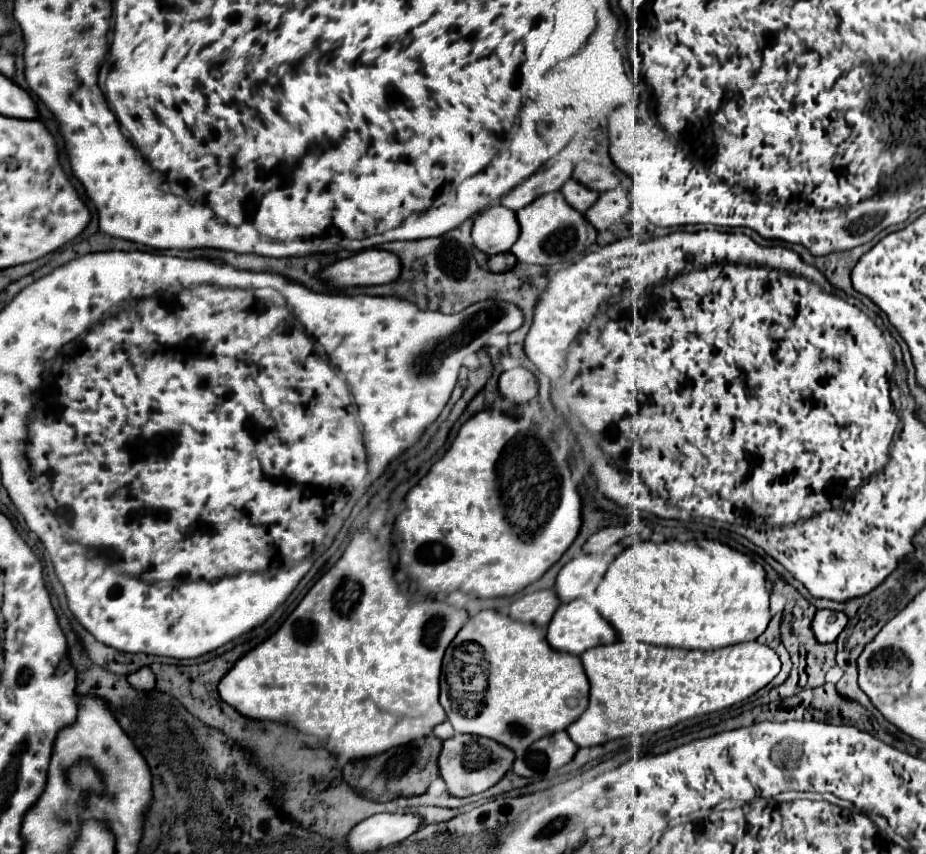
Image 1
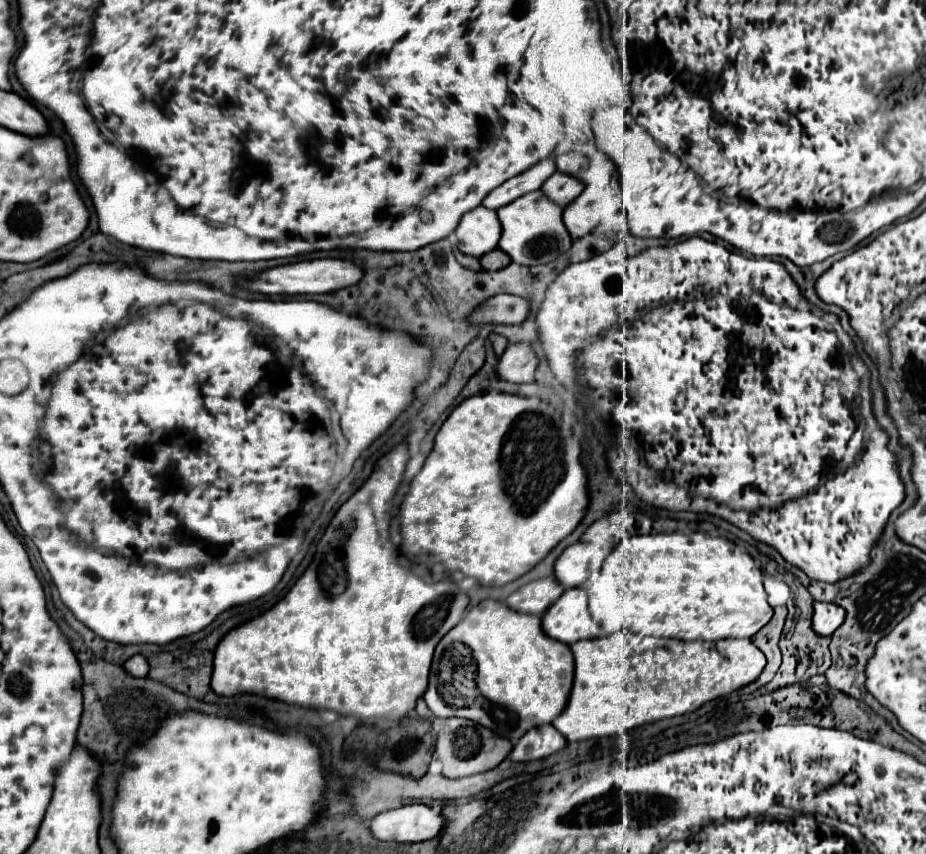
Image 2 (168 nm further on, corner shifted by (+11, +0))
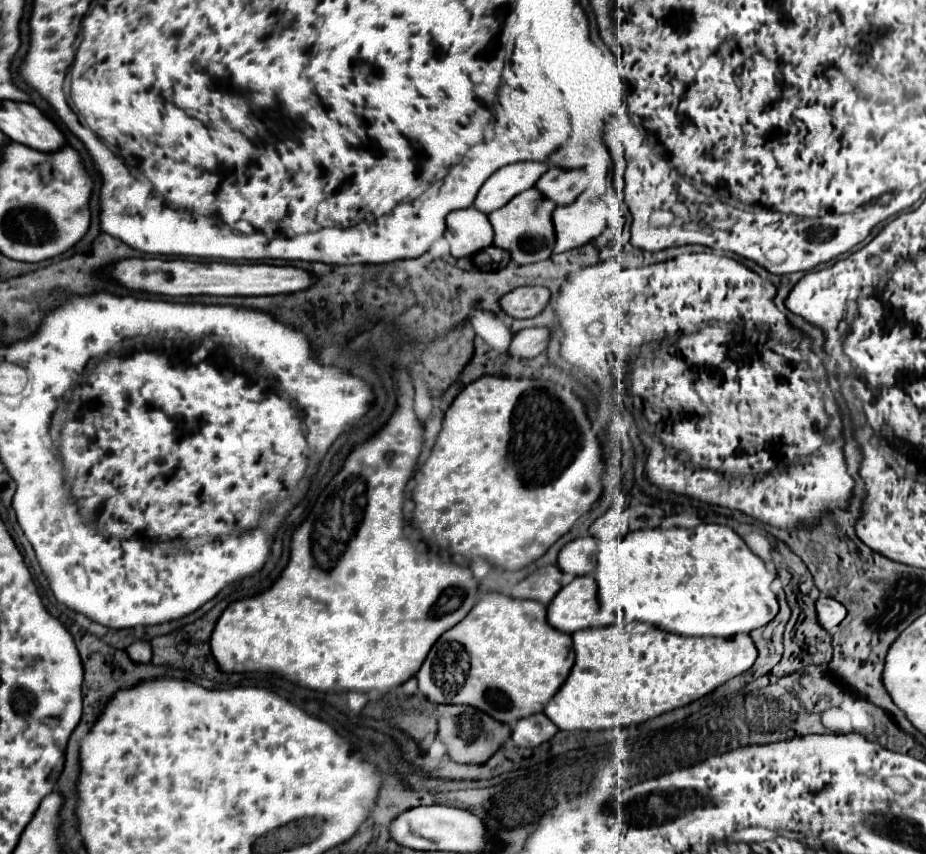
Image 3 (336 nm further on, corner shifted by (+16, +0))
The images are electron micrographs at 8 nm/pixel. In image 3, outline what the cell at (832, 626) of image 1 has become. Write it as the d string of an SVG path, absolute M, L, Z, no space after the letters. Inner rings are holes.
M824 594L816 602L816 610L818 610L818 622L820 622L820 626L826 628L828 632L834 632L836 626L846 616L846 608L838 600L834 600L830 596L824 596Z

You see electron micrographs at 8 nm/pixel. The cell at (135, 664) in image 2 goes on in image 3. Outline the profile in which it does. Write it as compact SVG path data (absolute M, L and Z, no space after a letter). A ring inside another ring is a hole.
M140 640L140 642L134 642L128 646L128 654L134 662L150 662L152 658L152 646L150 642L146 640Z

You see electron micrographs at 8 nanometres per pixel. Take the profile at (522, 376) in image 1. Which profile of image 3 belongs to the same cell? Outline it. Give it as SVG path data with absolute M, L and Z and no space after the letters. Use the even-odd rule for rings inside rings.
M526 328L526 330L520 330L512 338L510 354L518 356L518 358L536 358L540 352L546 352L548 340L550 340L550 328Z

